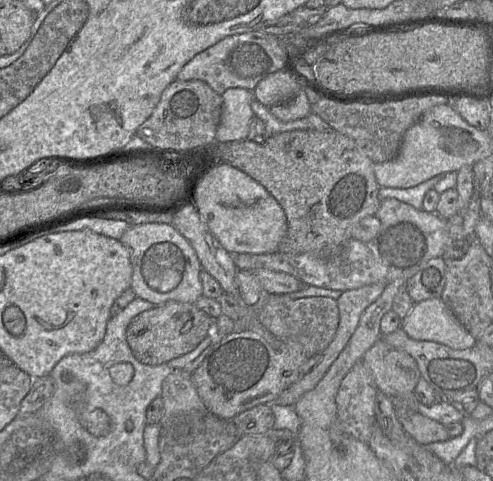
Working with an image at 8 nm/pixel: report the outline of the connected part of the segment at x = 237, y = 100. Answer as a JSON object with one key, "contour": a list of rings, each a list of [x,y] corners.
{"contour":[[[230,88],[222,96],[222,113],[215,134],[216,143],[245,140],[254,117],[251,108],[253,92],[244,88]]]}

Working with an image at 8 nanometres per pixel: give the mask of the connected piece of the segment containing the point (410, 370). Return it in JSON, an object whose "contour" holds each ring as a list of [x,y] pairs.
{"contour":[[[380,338],[365,353],[362,358],[365,367],[370,371],[378,391],[392,398],[394,396],[413,392],[421,373],[417,362],[405,351],[390,346]]]}

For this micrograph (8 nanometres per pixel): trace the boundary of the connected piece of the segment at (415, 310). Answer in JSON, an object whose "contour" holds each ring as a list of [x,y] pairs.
{"contour":[[[442,298],[415,303],[400,327],[412,339],[437,342],[452,349],[464,350],[477,343]]]}

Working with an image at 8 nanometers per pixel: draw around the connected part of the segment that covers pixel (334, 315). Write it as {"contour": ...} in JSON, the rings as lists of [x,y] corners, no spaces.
{"contour":[[[263,293],[253,305],[260,323],[280,340],[297,341],[309,357],[324,351],[335,337],[339,325],[339,308],[336,300],[328,297],[291,299],[284,294]]]}

